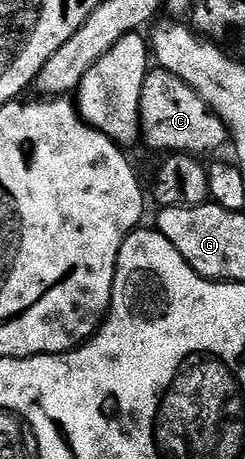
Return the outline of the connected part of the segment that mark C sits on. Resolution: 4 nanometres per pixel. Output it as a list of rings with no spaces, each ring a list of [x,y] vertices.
[[[158,68],[148,73],[141,88],[139,129],[142,145],[147,145],[151,150],[163,150],[162,152],[204,156],[203,154],[211,154],[229,142],[227,125],[207,107],[205,100],[201,100],[201,96],[197,96],[197,92],[193,92],[185,80],[173,76],[168,70]]]

